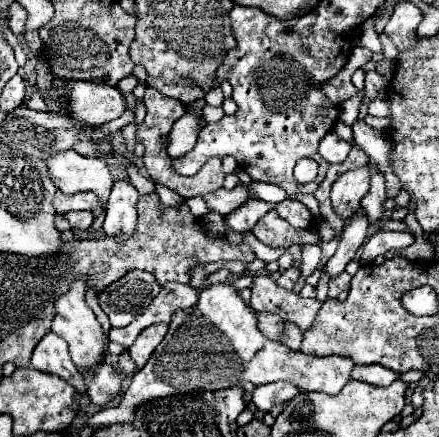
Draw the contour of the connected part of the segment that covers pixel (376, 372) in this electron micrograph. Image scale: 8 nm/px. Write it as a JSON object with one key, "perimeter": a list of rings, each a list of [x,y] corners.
{"perimeter":[[[368,364],[368,366],[356,366],[352,370],[352,378],[374,386],[390,386],[398,378],[398,374],[380,364]]]}

